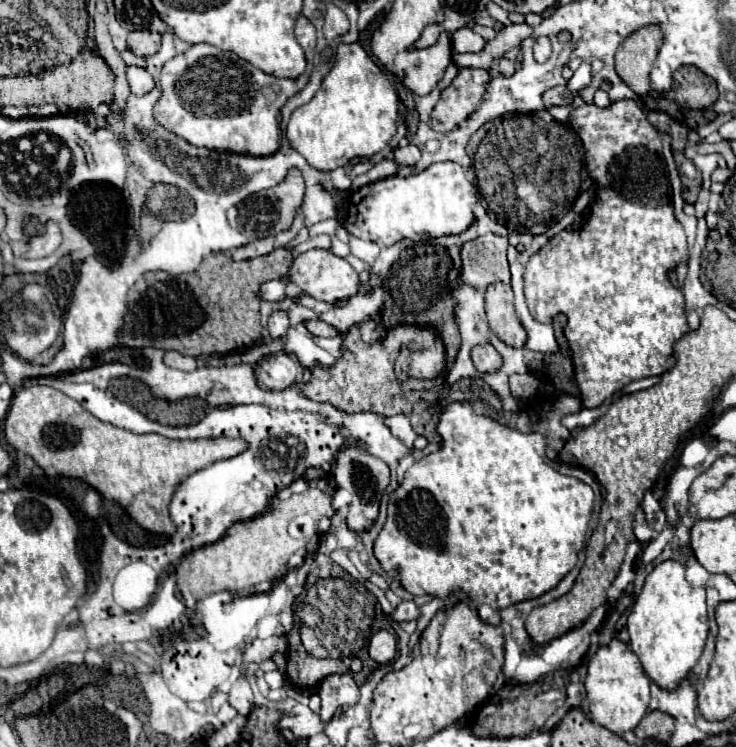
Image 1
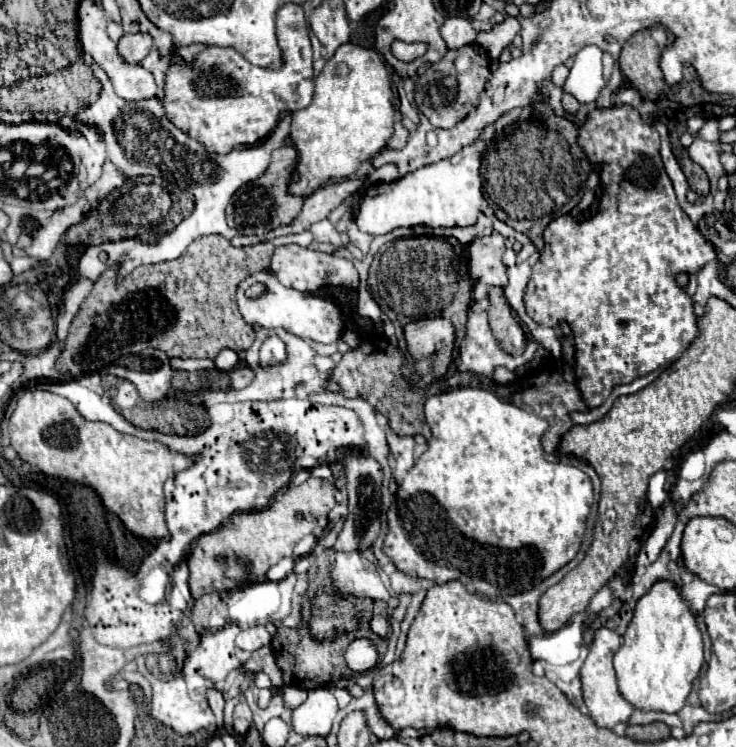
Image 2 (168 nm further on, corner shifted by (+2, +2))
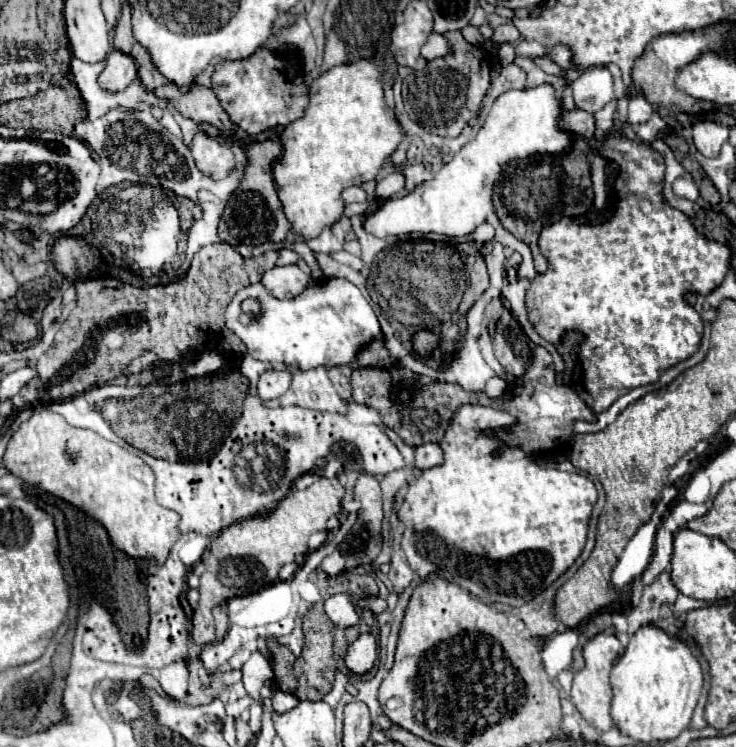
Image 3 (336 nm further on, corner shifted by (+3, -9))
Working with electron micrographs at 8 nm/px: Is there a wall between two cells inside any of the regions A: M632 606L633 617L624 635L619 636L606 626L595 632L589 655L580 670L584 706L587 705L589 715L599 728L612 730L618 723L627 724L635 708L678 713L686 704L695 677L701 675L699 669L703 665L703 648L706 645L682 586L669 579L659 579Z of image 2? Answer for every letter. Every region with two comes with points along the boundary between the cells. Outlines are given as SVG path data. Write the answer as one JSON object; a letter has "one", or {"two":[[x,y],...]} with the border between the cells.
{"A":{"two":[[622,636],[620,646],[614,653],[612,663],[618,690],[635,707]]}}

